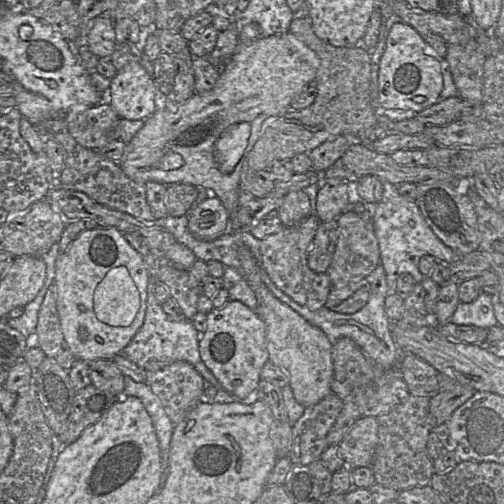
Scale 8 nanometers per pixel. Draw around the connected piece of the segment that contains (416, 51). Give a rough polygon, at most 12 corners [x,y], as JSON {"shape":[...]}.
{"shape":[[395,23],[378,70],[384,110],[423,111],[443,89],[439,57]]}

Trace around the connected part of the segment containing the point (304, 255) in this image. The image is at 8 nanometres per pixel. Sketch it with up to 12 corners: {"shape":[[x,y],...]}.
{"shape":[[310,215],[260,242],[262,267],[292,300],[326,305],[327,272],[308,265],[320,223]]}

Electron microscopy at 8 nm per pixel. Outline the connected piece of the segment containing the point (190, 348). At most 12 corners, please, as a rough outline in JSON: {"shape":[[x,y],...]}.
{"shape":[[150,276],[143,325],[123,356],[145,371],[175,361],[217,389],[215,402],[240,403],[202,361],[192,320],[173,320]]}

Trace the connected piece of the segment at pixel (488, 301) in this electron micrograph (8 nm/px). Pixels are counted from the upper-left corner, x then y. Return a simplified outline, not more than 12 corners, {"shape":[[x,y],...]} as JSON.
{"shape":[[492,296],[460,302],[450,323],[490,329],[498,325]]}

